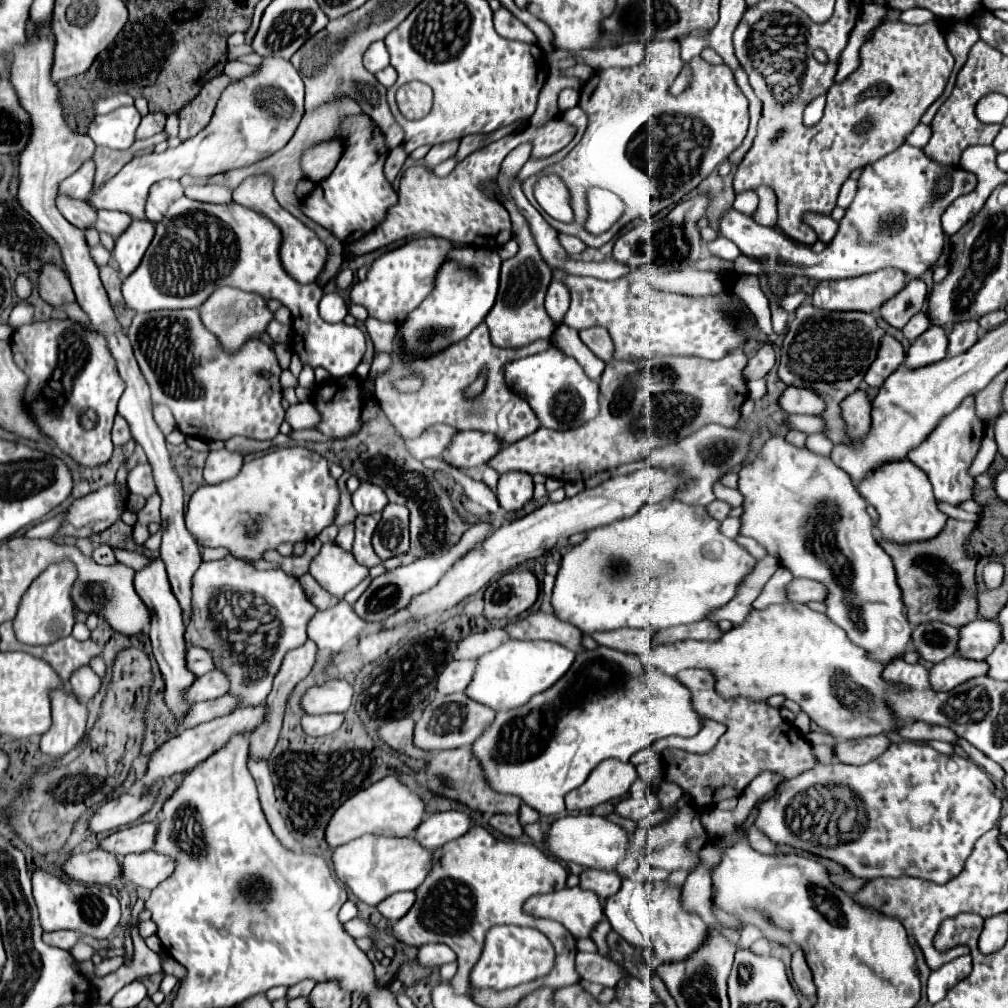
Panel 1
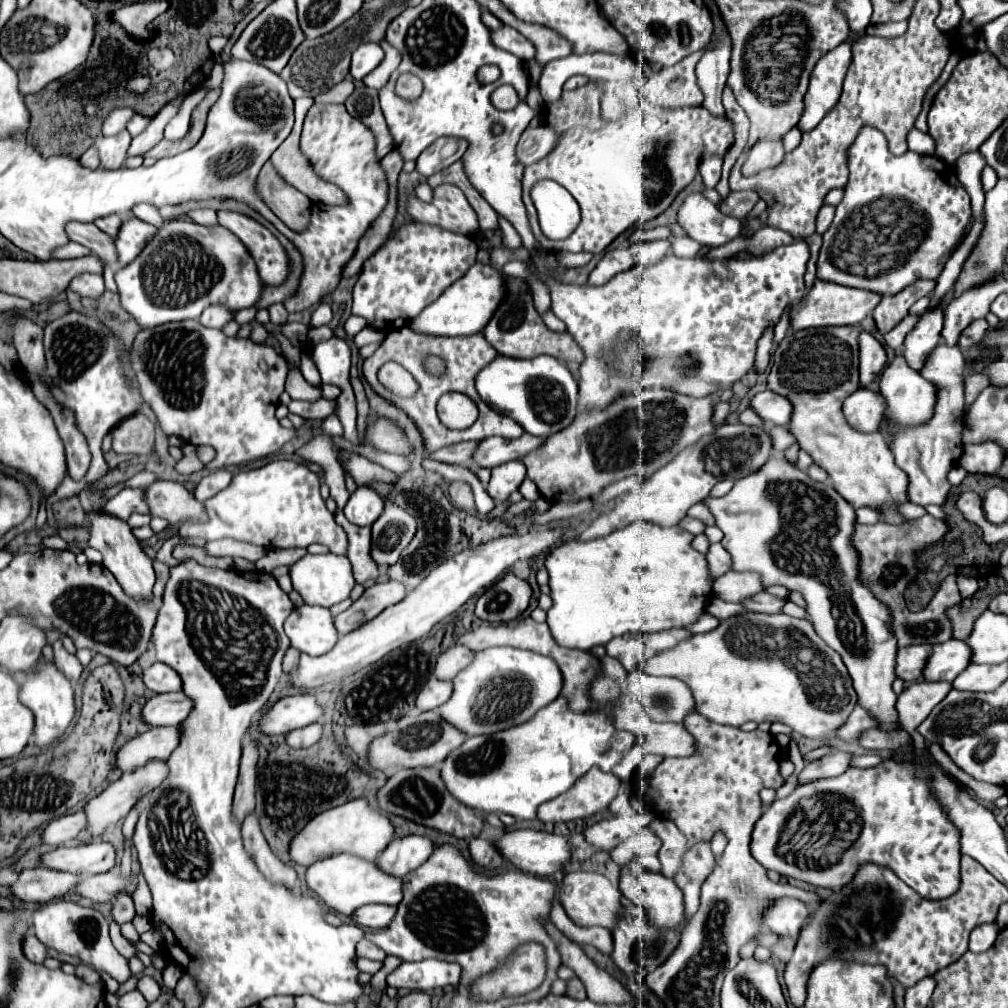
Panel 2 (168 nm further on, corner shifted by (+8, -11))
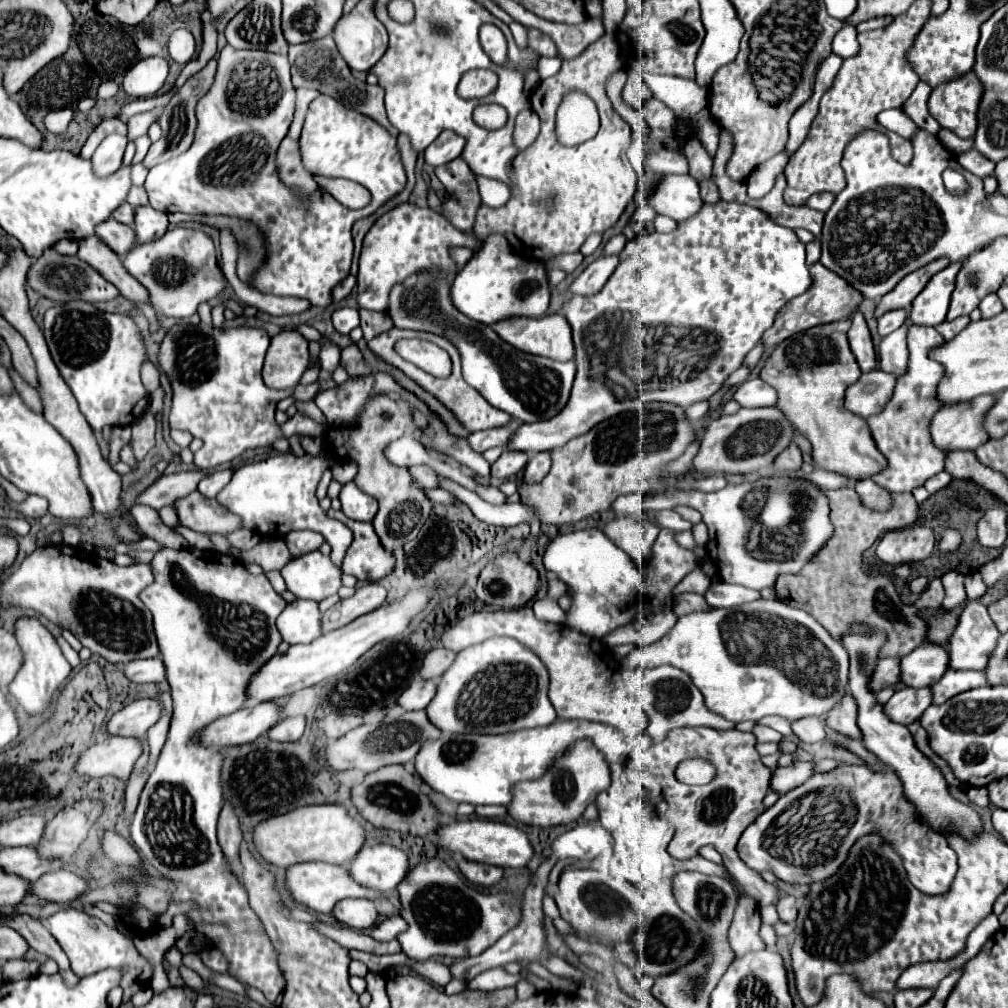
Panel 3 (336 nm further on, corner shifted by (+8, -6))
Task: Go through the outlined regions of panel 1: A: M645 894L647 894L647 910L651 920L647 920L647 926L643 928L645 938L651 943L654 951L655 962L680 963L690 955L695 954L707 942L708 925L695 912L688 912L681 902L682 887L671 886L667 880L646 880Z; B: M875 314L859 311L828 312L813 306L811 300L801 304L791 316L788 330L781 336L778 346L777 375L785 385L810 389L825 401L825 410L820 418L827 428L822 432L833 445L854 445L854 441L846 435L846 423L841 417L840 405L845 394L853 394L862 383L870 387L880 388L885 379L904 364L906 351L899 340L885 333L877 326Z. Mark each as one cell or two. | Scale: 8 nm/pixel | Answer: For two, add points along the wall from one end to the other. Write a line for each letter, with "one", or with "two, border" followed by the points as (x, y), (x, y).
A: one
B: two, border (885, 333), (880, 338), (874, 360), (864, 373), (864, 382)

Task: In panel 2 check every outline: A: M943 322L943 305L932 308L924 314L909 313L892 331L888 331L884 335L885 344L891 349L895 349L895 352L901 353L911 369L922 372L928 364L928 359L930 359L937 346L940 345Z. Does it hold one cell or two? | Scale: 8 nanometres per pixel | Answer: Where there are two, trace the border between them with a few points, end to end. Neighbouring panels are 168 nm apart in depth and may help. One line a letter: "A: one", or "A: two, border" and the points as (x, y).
A: two, border (922, 314), (905, 336), (901, 352)

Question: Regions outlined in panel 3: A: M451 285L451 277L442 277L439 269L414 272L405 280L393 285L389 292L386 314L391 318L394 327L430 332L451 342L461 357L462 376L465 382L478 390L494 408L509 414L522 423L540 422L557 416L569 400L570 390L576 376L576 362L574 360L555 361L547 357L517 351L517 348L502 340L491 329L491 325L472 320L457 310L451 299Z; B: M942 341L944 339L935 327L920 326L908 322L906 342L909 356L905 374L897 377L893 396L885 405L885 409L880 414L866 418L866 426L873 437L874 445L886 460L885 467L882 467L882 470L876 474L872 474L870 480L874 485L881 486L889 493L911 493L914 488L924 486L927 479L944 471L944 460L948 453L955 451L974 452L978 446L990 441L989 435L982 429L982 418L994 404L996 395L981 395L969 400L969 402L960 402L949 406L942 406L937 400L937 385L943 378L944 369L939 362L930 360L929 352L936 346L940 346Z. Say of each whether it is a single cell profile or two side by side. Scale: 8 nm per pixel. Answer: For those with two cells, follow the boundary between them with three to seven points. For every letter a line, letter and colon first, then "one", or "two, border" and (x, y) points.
A: one
B: two, border (942, 407), (929, 420), (928, 432), (930, 440), (940, 450), (947, 453)

